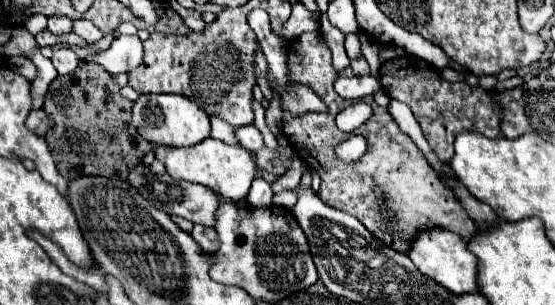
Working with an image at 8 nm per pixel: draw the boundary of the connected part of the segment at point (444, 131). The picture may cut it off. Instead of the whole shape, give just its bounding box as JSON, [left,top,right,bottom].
[380,54,500,162]

